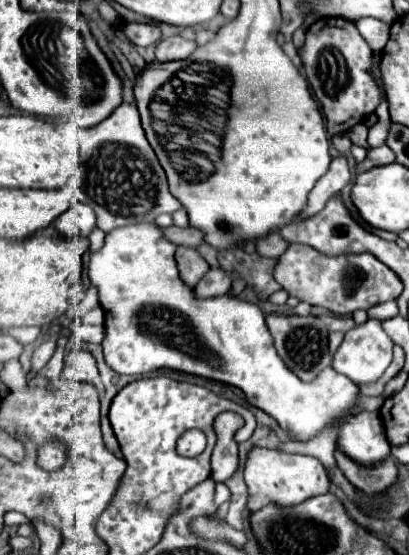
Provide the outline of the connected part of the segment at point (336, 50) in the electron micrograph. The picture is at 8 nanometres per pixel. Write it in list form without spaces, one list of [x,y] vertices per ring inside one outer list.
[[[323,19],[313,23],[307,29],[301,59],[305,63],[307,81],[313,87],[327,119],[329,135],[349,131],[377,109],[381,93],[369,75],[371,47],[361,37],[355,23],[347,23],[347,19]]]

